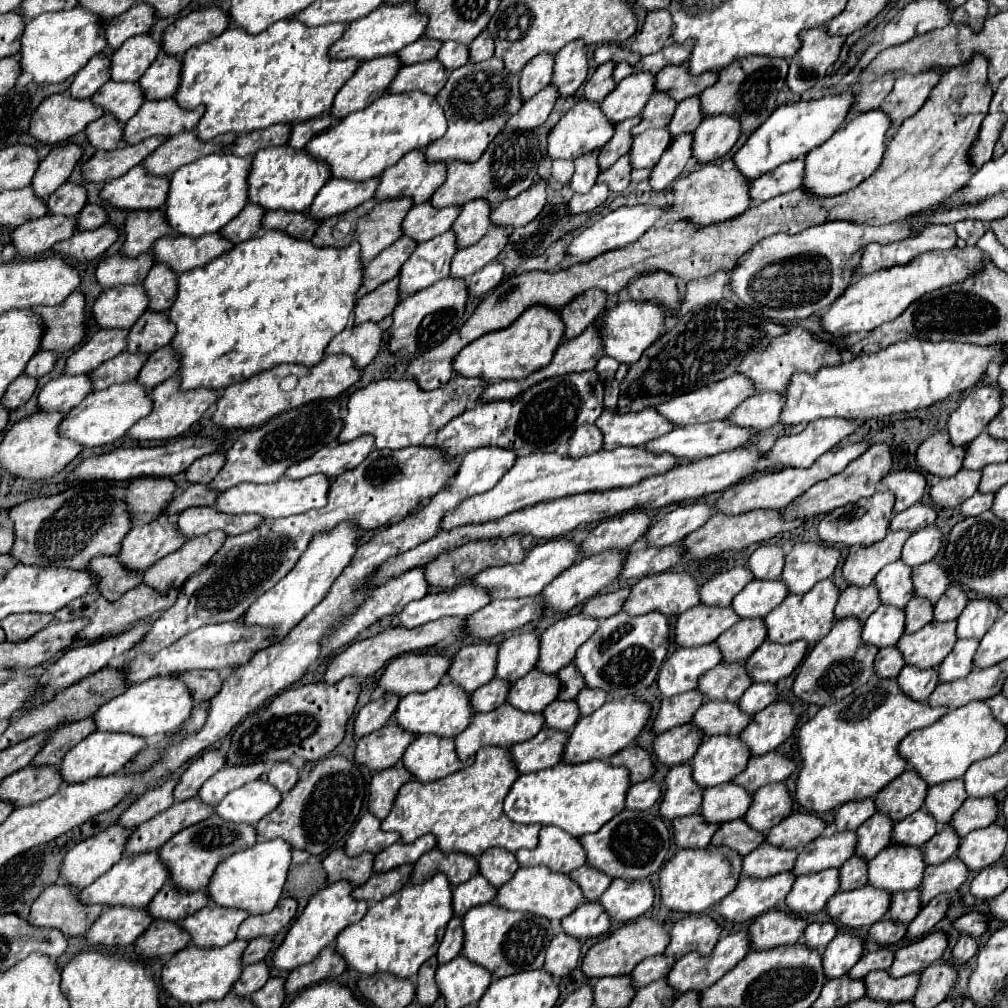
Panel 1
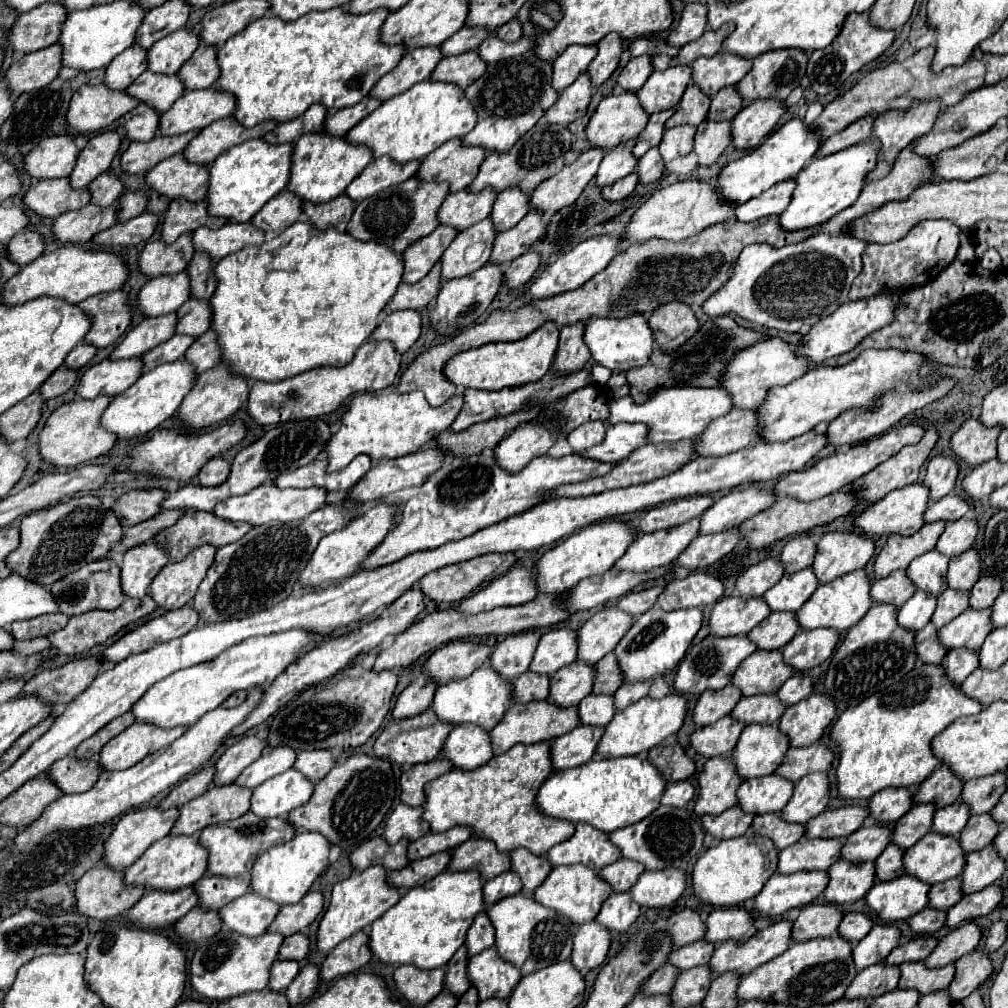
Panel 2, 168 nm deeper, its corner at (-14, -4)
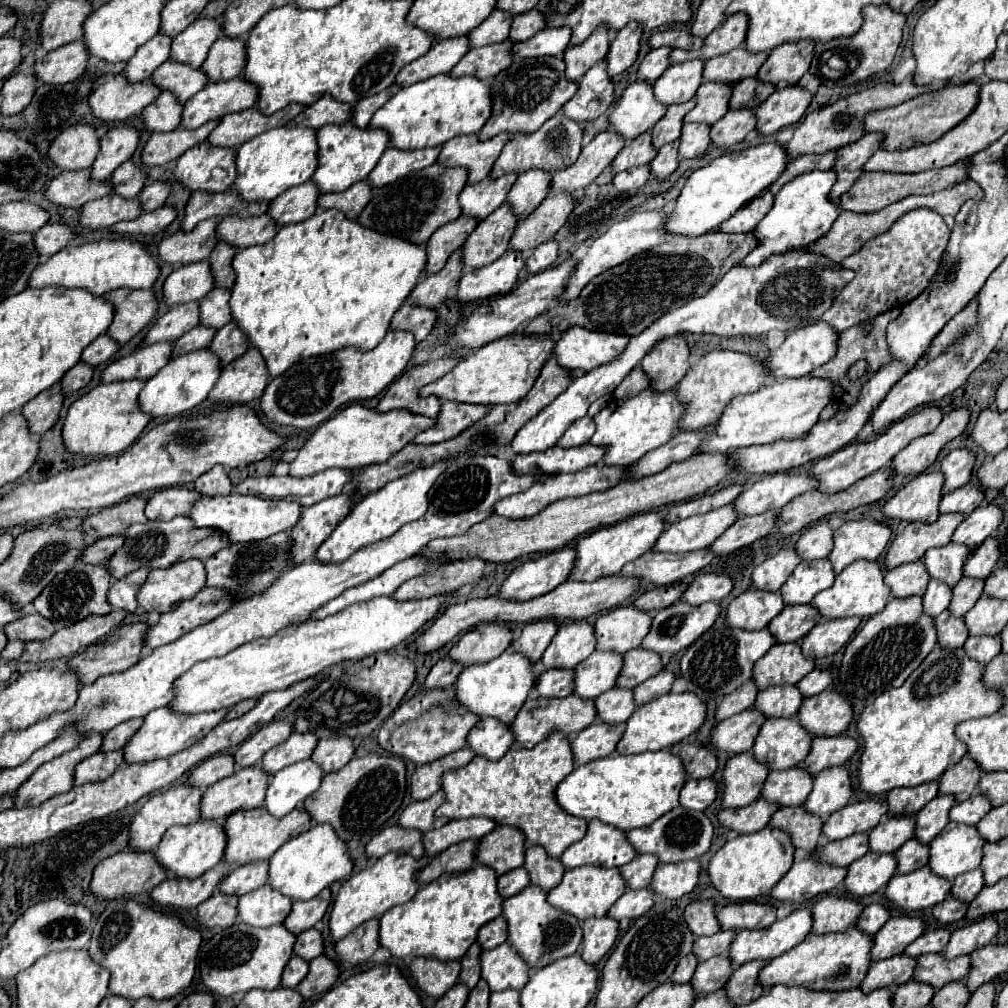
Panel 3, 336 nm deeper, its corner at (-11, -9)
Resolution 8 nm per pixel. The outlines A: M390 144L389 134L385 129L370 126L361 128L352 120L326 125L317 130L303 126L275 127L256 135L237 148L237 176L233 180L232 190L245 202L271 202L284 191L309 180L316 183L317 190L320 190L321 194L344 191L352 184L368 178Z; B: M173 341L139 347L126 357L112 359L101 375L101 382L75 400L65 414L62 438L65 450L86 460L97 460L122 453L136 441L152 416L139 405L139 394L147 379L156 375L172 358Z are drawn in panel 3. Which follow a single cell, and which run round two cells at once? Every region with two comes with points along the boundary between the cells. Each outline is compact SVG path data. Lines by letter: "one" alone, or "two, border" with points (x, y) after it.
A: two, border (317, 130), (317, 163), (310, 177), (311, 179)
B: two, border (146, 380), (144, 378), (129, 378), (112, 382), (101, 382)

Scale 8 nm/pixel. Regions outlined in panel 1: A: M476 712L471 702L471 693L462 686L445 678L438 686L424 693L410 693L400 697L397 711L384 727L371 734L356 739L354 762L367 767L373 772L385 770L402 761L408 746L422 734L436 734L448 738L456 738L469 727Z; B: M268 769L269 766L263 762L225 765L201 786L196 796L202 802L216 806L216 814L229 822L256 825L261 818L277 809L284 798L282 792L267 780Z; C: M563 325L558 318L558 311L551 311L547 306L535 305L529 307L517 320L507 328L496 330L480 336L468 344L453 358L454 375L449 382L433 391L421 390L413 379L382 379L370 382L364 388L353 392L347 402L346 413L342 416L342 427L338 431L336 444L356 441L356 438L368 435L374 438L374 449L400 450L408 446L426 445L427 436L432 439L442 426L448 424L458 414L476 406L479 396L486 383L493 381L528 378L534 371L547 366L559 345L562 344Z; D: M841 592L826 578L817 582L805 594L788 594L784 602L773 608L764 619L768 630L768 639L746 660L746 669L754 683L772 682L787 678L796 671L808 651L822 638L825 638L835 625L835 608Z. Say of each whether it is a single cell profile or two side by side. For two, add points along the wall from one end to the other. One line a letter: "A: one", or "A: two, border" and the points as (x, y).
A: two, border (392, 721), (405, 729), (418, 735)
B: two, border (265, 775), (232, 789), (215, 805)
C: two, border (455, 374), (464, 377), (478, 377), (486, 382)
D: two, border (767, 639), (781, 643), (804, 639), (810, 648)

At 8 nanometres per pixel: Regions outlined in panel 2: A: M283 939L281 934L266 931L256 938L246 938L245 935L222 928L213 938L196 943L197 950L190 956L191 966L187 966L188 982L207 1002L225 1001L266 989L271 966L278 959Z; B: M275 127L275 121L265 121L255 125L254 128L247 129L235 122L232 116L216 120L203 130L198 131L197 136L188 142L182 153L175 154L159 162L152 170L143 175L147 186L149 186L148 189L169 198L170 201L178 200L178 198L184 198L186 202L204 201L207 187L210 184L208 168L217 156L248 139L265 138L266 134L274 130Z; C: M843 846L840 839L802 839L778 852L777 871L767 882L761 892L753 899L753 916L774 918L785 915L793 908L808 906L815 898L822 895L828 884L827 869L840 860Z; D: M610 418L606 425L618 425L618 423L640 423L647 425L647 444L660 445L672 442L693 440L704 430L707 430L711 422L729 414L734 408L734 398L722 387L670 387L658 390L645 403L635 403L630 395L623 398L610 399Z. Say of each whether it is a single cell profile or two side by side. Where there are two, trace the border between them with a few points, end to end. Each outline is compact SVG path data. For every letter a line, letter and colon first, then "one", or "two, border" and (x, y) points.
A: one
B: two, border (182, 153), (192, 163), (208, 165)
C: two, border (825, 871), (812, 869), (795, 871), (790, 874), (776, 873)
D: one

